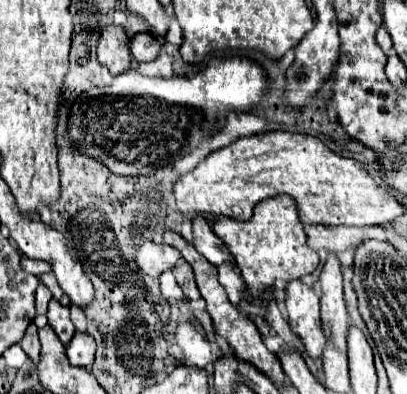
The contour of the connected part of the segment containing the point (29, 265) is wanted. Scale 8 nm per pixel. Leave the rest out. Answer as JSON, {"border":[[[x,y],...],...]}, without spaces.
{"border":[[[21,256],[21,268],[33,276],[41,276],[45,272],[51,270],[51,266],[47,262],[41,262],[41,260],[31,260],[27,256]]]}

